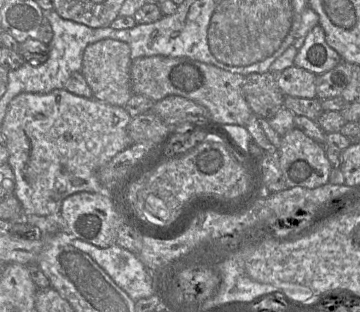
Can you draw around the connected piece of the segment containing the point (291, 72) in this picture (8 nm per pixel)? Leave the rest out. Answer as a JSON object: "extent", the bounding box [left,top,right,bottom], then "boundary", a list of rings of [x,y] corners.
{"extent":[277,66,316,98],"boundary":[[[291,66],[277,74],[277,83],[285,96],[316,98],[316,75],[306,69]]]}

